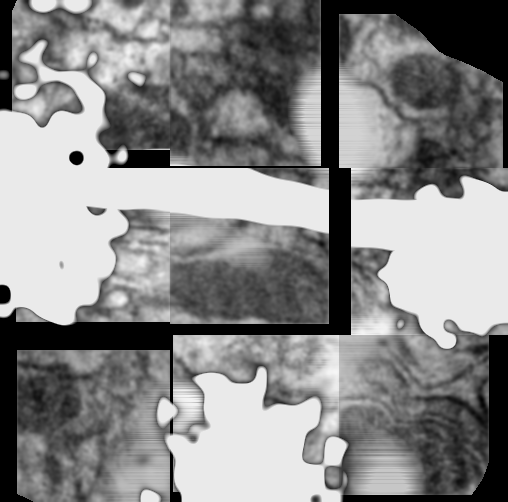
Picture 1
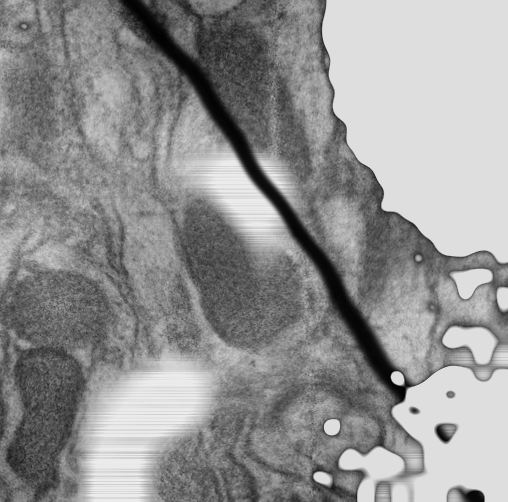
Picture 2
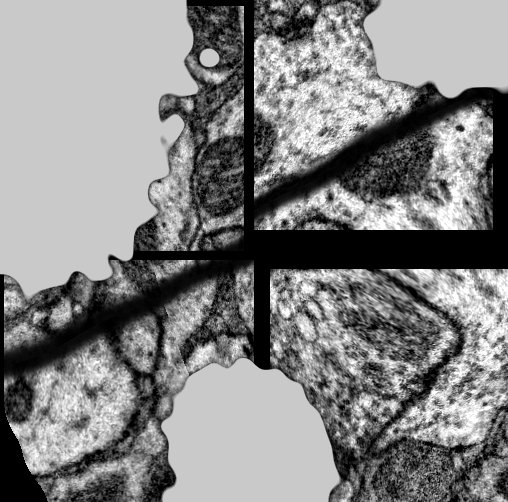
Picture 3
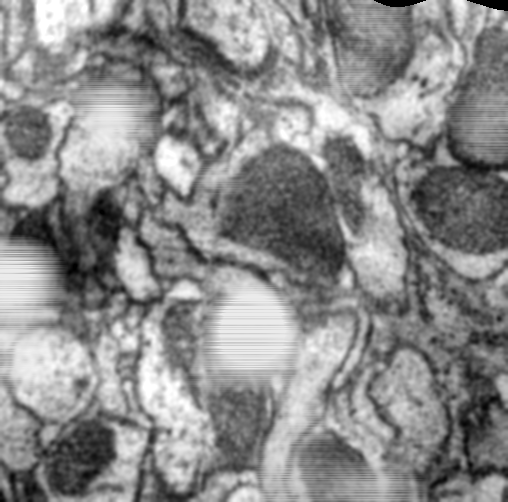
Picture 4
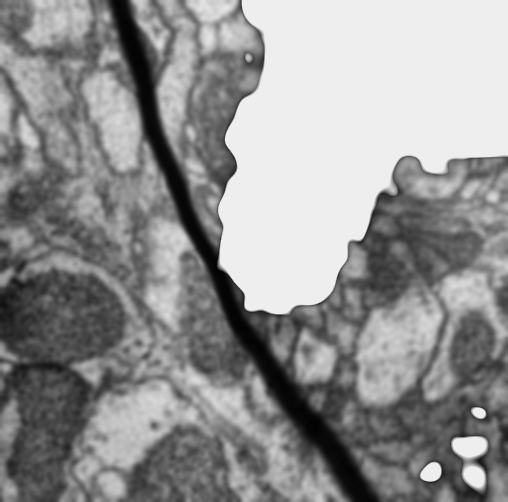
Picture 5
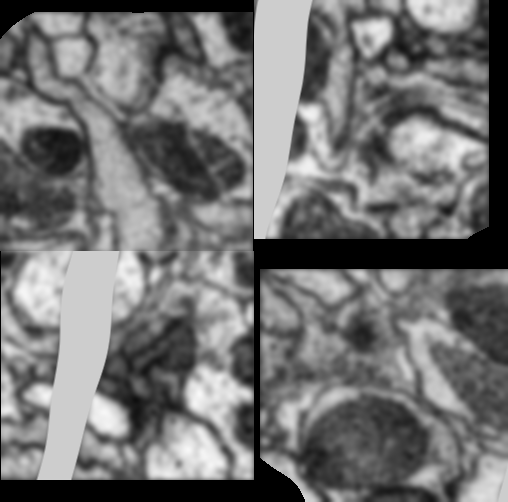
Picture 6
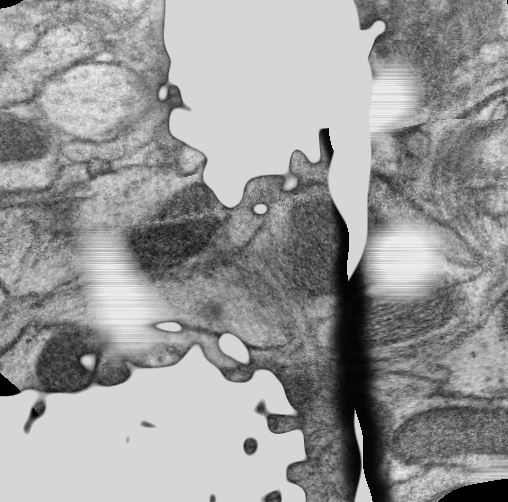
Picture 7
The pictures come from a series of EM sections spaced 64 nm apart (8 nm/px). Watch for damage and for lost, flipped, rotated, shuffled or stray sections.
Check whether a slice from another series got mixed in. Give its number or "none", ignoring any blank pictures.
3

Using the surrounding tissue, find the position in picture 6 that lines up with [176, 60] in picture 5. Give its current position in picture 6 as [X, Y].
[86, 126]

